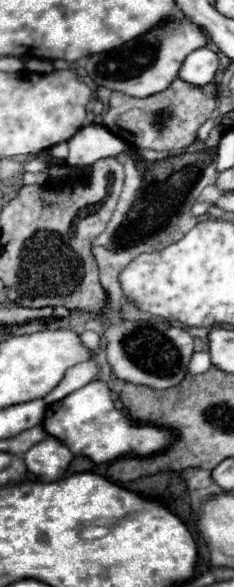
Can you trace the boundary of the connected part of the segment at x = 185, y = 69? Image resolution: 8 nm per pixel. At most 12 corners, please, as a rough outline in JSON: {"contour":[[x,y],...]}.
{"contour":[[198,48],[184,58],[178,78],[194,86],[214,80],[218,56]]}

